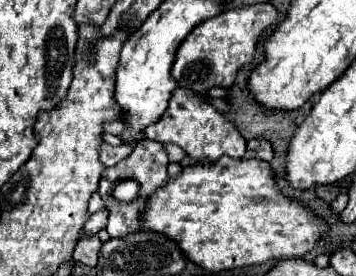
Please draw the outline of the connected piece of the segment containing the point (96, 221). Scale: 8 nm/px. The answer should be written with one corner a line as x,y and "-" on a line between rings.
106,209
90,215
90,219
86,221
86,225
84,225
84,229
80,231
80,235
94,235
94,233
98,233
100,229
104,229
104,227
106,227
106,217
108,217
108,211
106,211

